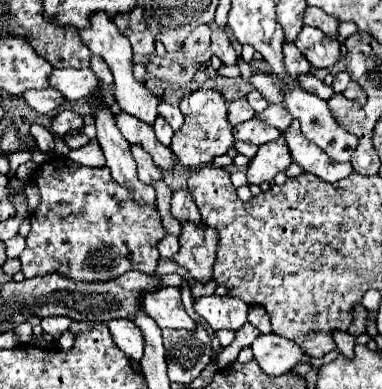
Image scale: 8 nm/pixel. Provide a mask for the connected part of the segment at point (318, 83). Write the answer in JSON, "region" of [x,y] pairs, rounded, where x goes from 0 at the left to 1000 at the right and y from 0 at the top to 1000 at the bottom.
{"region":[[[809,190],[809,195],[788,195],[788,201],[783,201],[783,216],[788,216],[793,231],[804,231],[804,237],[814,237],[814,242],[846,252],[846,257],[861,257],[861,252],[877,242],[866,221],[846,216],[846,206],[825,201],[819,190]]]}

